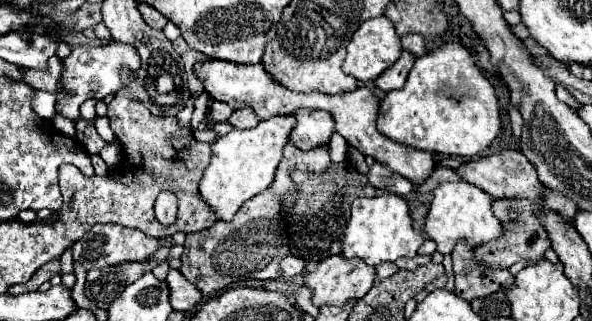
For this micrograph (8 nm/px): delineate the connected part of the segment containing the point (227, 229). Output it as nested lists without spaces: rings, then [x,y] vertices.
[[[285,145],[283,161],[277,167],[275,181],[269,189],[255,195],[251,201],[235,213],[233,221],[217,221],[213,227],[189,233],[185,239],[185,251],[181,257],[181,273],[195,285],[203,295],[219,293],[233,285],[233,281],[245,279],[277,279],[281,277],[281,261],[291,255],[289,249],[289,225],[283,217],[285,197],[299,197],[295,183],[291,181],[291,171],[311,171],[323,173],[331,165],[329,147],[322,146],[311,151],[301,151],[295,145]]]

